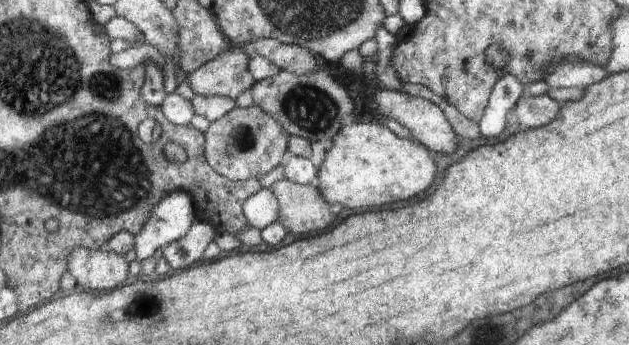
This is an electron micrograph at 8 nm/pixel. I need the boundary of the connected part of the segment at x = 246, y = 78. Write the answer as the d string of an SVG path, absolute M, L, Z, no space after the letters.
M234 46L218 59L206 63L189 75L190 87L194 93L204 97L226 97L236 99L257 83L248 69L250 57Z

